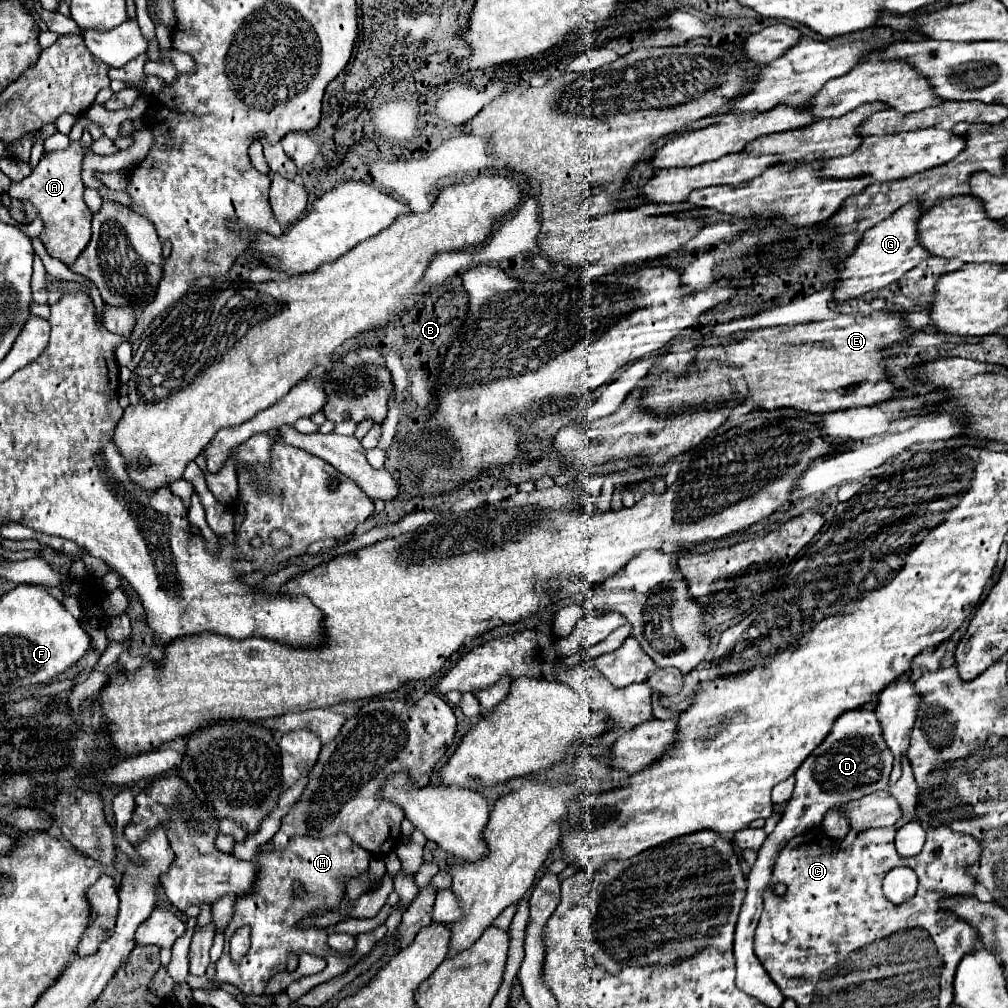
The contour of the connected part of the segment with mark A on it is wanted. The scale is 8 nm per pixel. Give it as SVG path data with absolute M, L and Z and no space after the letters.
M71 142L67 150L45 154L37 168L23 178L21 182L13 182L9 188L9 196L17 200L31 200L45 222L45 230L41 234L41 242L45 244L47 252L59 258L65 264L73 264L79 254L87 248L91 238L91 216L93 212L87 208L83 200L85 184L81 180L81 166L83 158L89 150L81 146L81 142Z

